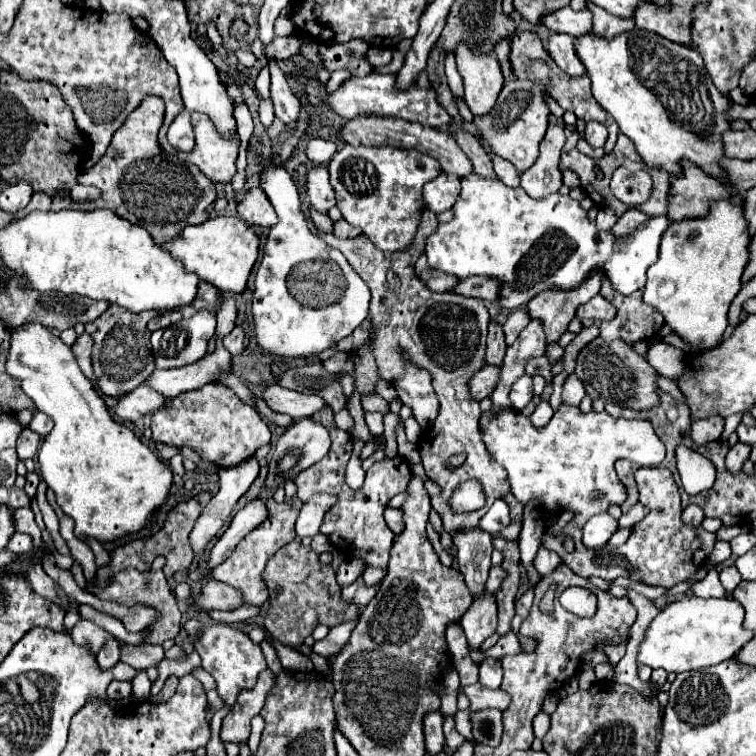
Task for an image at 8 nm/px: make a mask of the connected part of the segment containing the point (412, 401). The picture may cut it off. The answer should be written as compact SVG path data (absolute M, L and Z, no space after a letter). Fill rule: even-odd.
M402 355L402 359L404 359L406 371L404 371L402 379L398 379L394 383L394 389L400 397L400 401L412 409L414 419L426 431L434 425L438 407L440 407L434 387L432 387L432 377L426 369L420 369L414 363L410 363L410 359L406 355Z

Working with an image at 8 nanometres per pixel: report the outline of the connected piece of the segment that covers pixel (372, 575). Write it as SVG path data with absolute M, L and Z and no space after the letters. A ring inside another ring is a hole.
M366 567L364 575L362 575L366 585L378 585L384 577L386 577L386 569L374 569L374 567Z

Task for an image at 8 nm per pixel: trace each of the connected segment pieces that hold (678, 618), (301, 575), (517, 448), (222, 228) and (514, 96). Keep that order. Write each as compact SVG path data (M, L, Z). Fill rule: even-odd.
M682 597L678 603L670 603L666 609L662 609L652 623L648 625L644 639L638 647L638 655L636 655L636 663L638 665L648 665L650 669L664 669L666 673L684 673L684 671L694 671L700 667L710 667L710 665L718 665L730 657L734 657L742 645L746 645L754 633L746 631L742 627L744 621L744 609L738 601L734 599L686 599Z
M298 539L284 545L276 555L268 559L262 581L266 583L270 593L270 607L264 617L264 627L270 635L274 635L288 647L302 645L318 623L336 627L360 615L360 609L356 605L344 605L344 601L340 599L340 587L336 583L332 565L322 565L310 545Z
M566 403L542 429L534 429L520 411L504 411L498 417L484 413L480 425L488 453L508 471L514 497L520 503L538 499L546 517L566 509L576 511L574 523L580 527L592 515L606 513L608 505L620 505L626 499L626 489L614 471L616 459L631 457L641 466L658 466L664 459L664 443L648 421L614 419L606 411L582 413L580 407Z
M218 215L208 219L202 225L188 225L178 241L164 243L166 251L170 251L174 257L178 257L186 271L196 273L200 279L208 281L210 285L218 287L220 291L232 291L232 293L244 293L248 275L258 259L260 249L260 237L256 235L254 227L246 225L238 217L226 217Z
M514 79L504 85L500 91L500 97L496 101L496 107L484 115L476 117L474 125L482 133L482 141L500 157L508 159L518 173L524 173L534 161L538 159L538 145L542 137L546 135L546 125L548 125L548 103L546 99L550 97L548 89L544 85L526 81L526 79Z

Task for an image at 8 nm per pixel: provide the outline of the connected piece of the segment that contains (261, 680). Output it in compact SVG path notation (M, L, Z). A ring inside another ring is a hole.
M266 669L266 671L260 673L254 689L240 693L236 705L232 705L232 711L224 717L224 723L222 723L220 739L224 743L230 741L230 743L240 745L240 743L248 741L250 719L260 713L260 709L264 707L264 701L266 701L272 687L274 687L274 675L272 675L270 669Z

